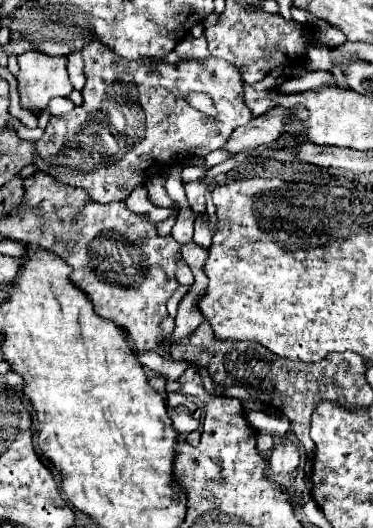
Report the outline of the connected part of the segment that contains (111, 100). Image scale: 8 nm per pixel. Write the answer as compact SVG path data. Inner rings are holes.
M90 41L90 45L86 45L86 49L82 49L82 57L84 59L84 73L86 73L86 85L82 89L83 102L80 106L76 107L76 111L70 113L70 117L52 117L50 121L50 133L44 133L38 141L36 141L36 149L38 149L38 159L34 161L38 165L40 171L56 177L58 181L62 183L68 183L68 185L78 185L82 189L86 189L86 193L90 193L90 197L96 201L96 203L112 203L112 201L124 201L132 189L138 185L138 173L150 177L157 171L162 170L162 165L171 167L176 165L180 159L184 157L190 157L190 155L196 155L196 157L206 157L210 151L214 149L220 149L226 145L226 141L230 139L232 131L240 125L246 125L250 119L252 119L252 113L250 109L246 107L244 103L244 81L242 81L242 75L238 73L238 69L234 69L234 65L228 63L228 61L222 61L222 59L214 59L214 57L208 57L208 59L182 59L178 63L144 63L144 61L126 61L122 57L118 57L114 51L106 49L106 45L98 43L98 41ZM190 91L202 91L206 95L210 95L214 107L216 107L216 115L214 117L208 117L204 113L200 113L198 109L194 109L188 101L186 101L186 95Z

